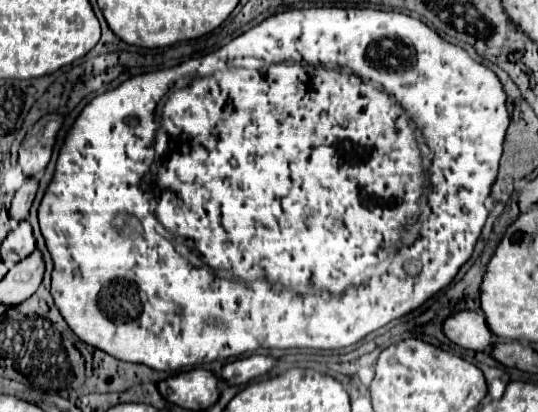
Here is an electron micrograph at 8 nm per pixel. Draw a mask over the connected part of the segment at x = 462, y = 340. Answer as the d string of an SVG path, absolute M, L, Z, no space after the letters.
M471 310L457 312L445 320L443 332L461 348L477 352L487 352L495 344L483 312L471 312Z

